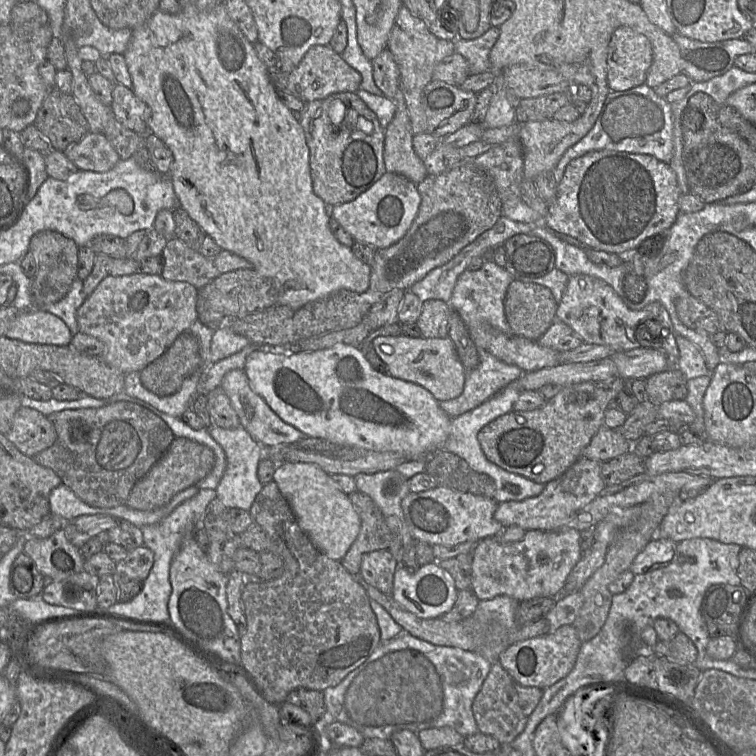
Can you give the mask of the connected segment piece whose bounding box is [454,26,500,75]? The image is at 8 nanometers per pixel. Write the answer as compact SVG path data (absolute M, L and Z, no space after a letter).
M491 26L482 36L454 41L455 53L462 55L468 62L469 74L480 74L491 70L489 54L500 34L499 27Z

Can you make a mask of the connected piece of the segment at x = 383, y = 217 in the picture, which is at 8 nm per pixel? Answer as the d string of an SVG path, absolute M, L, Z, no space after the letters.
M386 172L354 200L334 205L331 216L353 237L354 241L383 249L404 237L417 216L420 204L421 196L414 182L399 174Z

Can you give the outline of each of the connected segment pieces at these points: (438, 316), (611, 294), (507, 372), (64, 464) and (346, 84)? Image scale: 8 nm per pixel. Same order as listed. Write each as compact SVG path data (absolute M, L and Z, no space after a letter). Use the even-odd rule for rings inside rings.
M430 299L423 302L421 315L417 320L422 337L441 338L449 333L449 320L453 309L449 302Z
M577 274L569 277L557 307L556 319L570 326L584 344L605 345L614 351L656 348L669 358L669 369L678 366L676 332L665 307L659 302L652 302L642 310L631 310L609 284L594 276ZM643 327L648 329L652 338L643 338L640 342Z
M483 348L477 350L479 364L466 372L462 393L453 399L439 401L451 419L479 406L524 373L521 368L505 363Z
M119 401L98 408L69 409L55 412L48 419L57 433L54 444L33 459L52 469L83 502L93 507L112 508L125 505L134 485L164 456L176 438L158 416L137 404Z
M314 45L308 49L300 63L289 73L269 69L269 78L278 92L289 93L303 102L327 98L339 92L357 92L361 75L348 65L329 45Z

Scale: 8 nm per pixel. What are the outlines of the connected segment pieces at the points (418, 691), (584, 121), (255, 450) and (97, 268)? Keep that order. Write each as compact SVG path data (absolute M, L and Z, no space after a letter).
M402 631L389 642L383 642L383 644L380 644L380 646L362 665L350 672L338 685L329 687L322 691L326 708L326 716L328 717L328 720L338 721L353 727L360 732L365 739L378 738L388 740L394 732L400 730L410 730L417 734L421 730L441 727L451 727L466 738L476 734L479 731L473 716L472 703L484 680L486 679L491 666L492 663L478 653L462 650L456 647L437 646L416 638L408 632Z
M592 96L585 112L573 122L550 119L519 123L518 138L522 145L524 179L533 181L541 173L554 170L563 154L593 128L598 115L596 101L594 103L594 96Z
M213 425L208 431L221 446L226 456L226 469L216 488L216 498L227 508L250 511L256 496L264 486L257 475L259 462L264 457L264 448L241 426L224 429Z
M97 254L90 275L84 280L83 292L88 297L106 277L121 277L138 273L139 264L133 258L116 259Z

